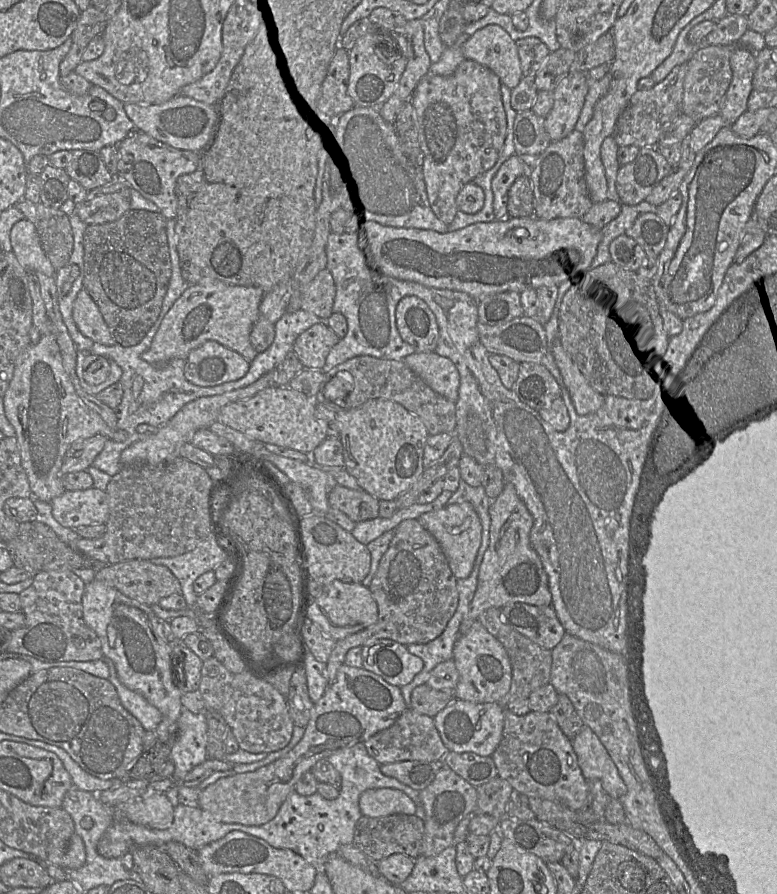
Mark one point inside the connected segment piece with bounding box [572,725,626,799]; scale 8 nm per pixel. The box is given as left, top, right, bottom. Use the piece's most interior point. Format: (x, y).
(593, 758)

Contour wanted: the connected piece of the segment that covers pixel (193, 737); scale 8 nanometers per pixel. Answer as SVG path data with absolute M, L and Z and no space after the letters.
M182 706L176 723L176 740L168 758L175 767L174 781L180 782L189 771L208 759L206 745L206 713L194 714Z

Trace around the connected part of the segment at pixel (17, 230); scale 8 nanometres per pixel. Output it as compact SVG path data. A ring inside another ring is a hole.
M27 219L15 223L10 232L10 241L11 252L27 272L56 276L56 270L42 248L34 223Z

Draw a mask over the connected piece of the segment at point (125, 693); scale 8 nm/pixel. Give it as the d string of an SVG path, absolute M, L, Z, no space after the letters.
M104 656L102 659L109 668L108 680L115 687L122 706L141 723L145 731L156 730L162 720L160 711L142 695L128 689L120 682L112 660Z

